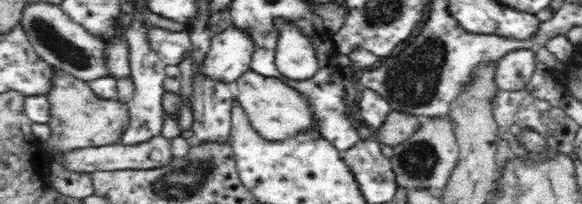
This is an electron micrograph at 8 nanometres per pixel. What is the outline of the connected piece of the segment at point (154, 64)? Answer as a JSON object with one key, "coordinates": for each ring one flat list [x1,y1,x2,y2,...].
{"coordinates":[[134,24,130,26,125,33,125,37,131,44,131,77,132,83,135,85,134,95,127,103,127,111,129,115,128,124,124,130,123,145,133,145,144,141,149,141,156,135,161,135,163,125,163,107,162,97,166,93,164,80,167,73,167,66,158,54,146,44,146,36,142,26]]}

